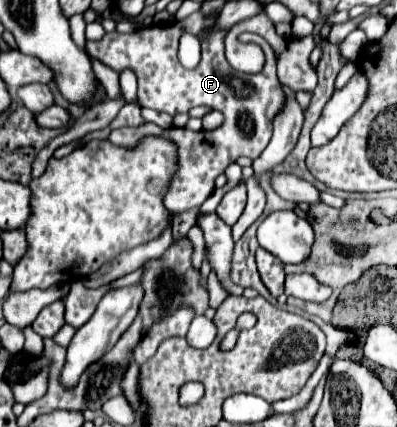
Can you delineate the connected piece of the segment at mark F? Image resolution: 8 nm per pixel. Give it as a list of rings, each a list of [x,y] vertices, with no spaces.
[[[189,16],[183,22],[173,22],[171,26],[151,26],[147,30],[137,30],[133,34],[111,32],[105,34],[99,42],[87,42],[87,52],[93,58],[99,58],[109,68],[133,68],[137,72],[139,82],[139,104],[147,108],[155,108],[161,112],[187,112],[193,106],[209,106],[219,110],[225,120],[221,128],[215,130],[199,130],[199,132],[181,132],[177,126],[161,128],[157,124],[145,122],[135,128],[117,128],[111,130],[109,140],[117,146],[133,146],[143,134],[159,134],[163,138],[171,138],[179,144],[179,174],[175,174],[175,182],[171,182],[171,190],[167,192],[165,206],[173,214],[187,212],[191,208],[199,208],[215,190],[215,178],[225,172],[225,168],[235,162],[239,156],[249,156],[255,160],[267,146],[271,138],[271,128],[275,116],[283,110],[287,96],[283,84],[277,78],[275,56],[267,40],[257,34],[241,34],[241,42],[255,42],[265,52],[265,66],[259,74],[243,74],[231,70],[223,54],[223,34],[211,34],[201,44],[201,64],[195,70],[185,70],[177,60],[177,42],[181,28],[199,34],[203,26],[211,26],[213,20],[203,16]]]

